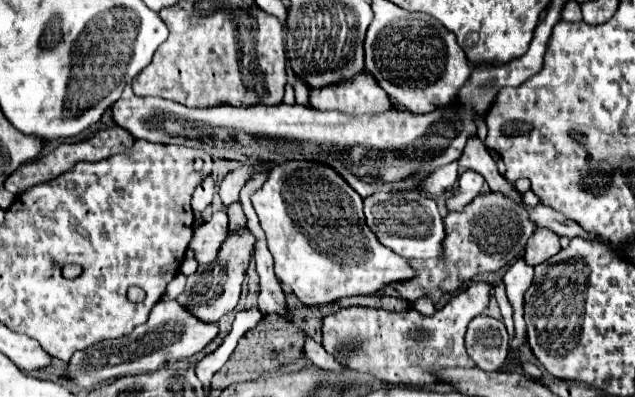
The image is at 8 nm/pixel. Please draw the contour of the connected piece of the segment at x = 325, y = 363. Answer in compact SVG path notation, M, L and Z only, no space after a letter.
M306 337L304 339L304 353L306 353L306 357L314 365L318 365L322 369L332 369L332 371L342 371L344 369L344 365L336 363L336 359L330 353L326 353L324 347L320 343L316 343L312 337Z

